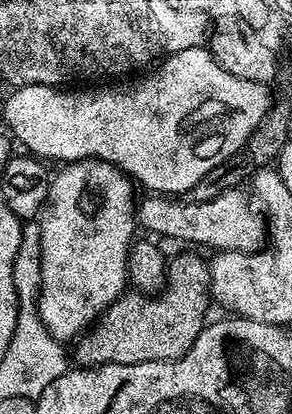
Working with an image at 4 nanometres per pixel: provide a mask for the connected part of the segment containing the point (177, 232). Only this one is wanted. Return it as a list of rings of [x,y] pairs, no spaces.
[[[230,189],[221,192],[214,199],[188,201],[189,203],[181,203],[185,201],[177,197],[162,197],[153,193],[145,197],[149,199],[143,200],[142,203],[140,200],[136,204],[135,214],[142,228],[146,227],[157,235],[166,235],[169,239],[178,239],[179,242],[185,243],[181,245],[214,247],[212,250],[217,253],[255,251],[266,242],[267,219],[256,206],[253,208],[249,204],[250,196],[245,196],[243,192],[241,189]]]

